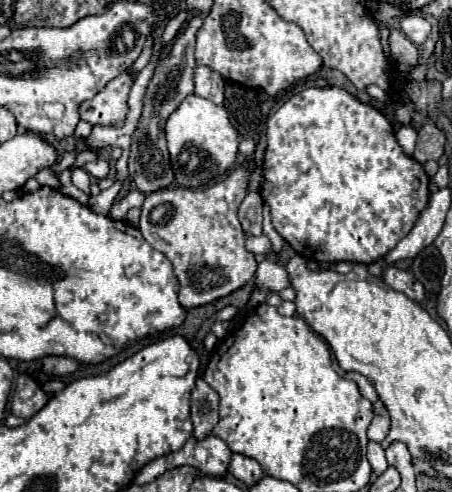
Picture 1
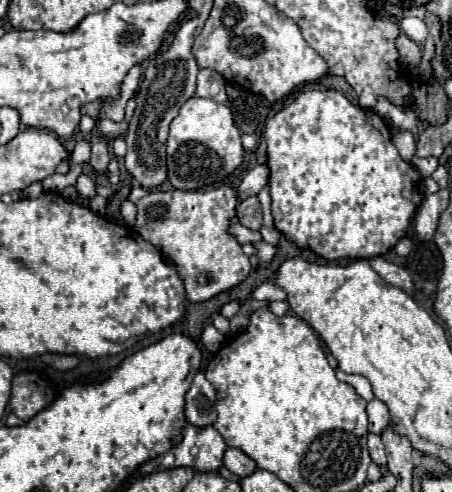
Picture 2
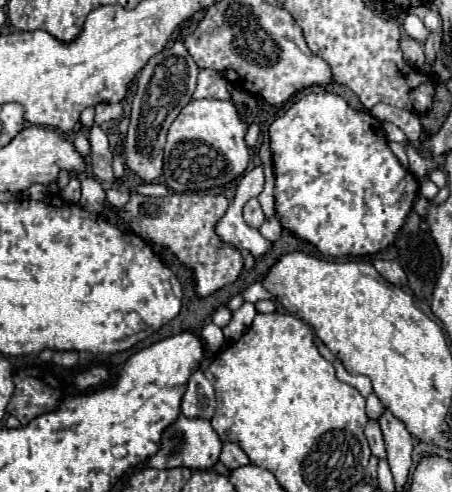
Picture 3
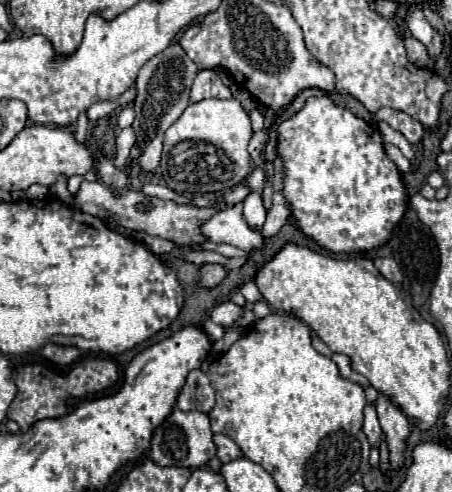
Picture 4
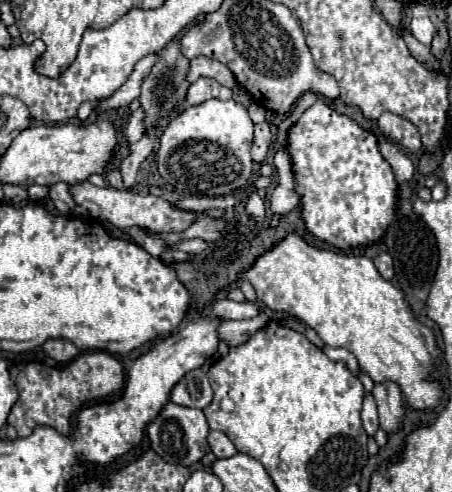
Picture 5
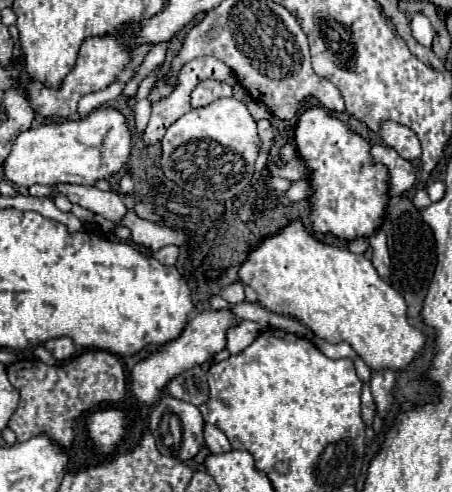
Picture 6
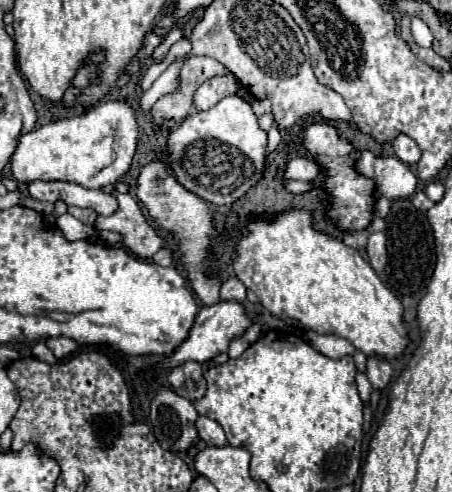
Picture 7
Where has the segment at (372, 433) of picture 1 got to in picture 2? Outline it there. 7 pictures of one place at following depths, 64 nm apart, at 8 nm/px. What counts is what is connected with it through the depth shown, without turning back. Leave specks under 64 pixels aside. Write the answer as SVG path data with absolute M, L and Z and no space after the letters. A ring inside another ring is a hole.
M374 398L372 402L368 402L368 418L370 418L370 426L368 430L372 434L382 434L388 424L390 424L390 414L384 402L380 402L378 398Z

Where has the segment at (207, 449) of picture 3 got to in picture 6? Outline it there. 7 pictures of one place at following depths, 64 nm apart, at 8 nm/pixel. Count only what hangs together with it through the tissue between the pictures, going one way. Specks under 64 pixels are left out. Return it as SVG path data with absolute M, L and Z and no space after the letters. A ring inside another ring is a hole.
M164 396L154 408L148 418L148 430L156 440L156 448L164 456L172 456L176 460L190 460L194 458L200 448L204 448L204 418L194 404L176 400L172 396Z

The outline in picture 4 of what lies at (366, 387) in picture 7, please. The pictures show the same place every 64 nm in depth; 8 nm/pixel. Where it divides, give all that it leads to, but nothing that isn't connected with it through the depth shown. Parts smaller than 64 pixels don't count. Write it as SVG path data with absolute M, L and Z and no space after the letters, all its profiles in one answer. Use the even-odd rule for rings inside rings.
M368 404L364 410L364 434L372 448L378 448L382 442L382 428L378 424L378 416L374 410L374 404Z

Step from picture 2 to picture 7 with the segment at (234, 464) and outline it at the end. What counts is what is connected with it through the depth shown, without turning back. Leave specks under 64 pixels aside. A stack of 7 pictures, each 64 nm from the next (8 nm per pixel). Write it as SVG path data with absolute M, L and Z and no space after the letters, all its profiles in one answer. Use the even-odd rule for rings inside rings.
M200 416L198 422L196 422L196 428L198 428L198 432L200 432L200 438L202 438L208 446L226 446L226 444L228 444L222 426L216 424L214 420L210 420L210 418L206 418L206 416Z

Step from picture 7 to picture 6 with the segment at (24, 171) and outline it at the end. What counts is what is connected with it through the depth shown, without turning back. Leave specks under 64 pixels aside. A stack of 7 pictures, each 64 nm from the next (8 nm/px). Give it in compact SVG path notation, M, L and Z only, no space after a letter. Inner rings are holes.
M98 108L86 118L42 124L22 132L12 142L12 152L4 162L4 176L20 188L32 184L86 184L112 178L120 172L130 156L130 128L126 118L114 108Z

